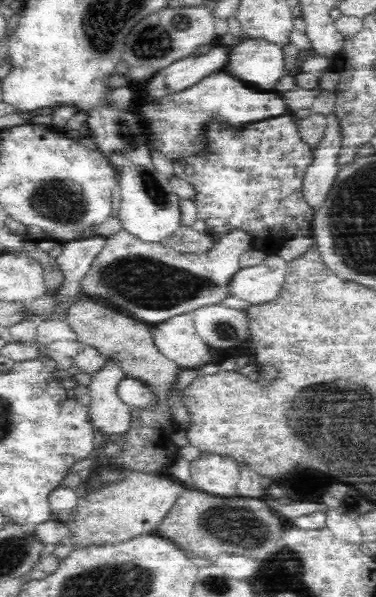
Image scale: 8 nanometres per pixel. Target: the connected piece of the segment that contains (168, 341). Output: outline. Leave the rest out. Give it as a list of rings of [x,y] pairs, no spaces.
[[[193,312],[176,314],[152,328],[156,346],[183,369],[210,363],[209,347],[196,330]]]

